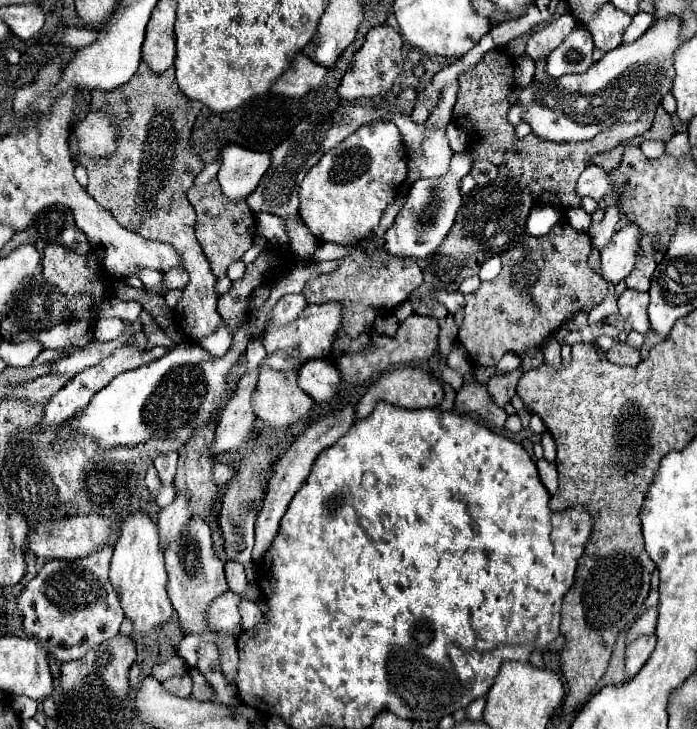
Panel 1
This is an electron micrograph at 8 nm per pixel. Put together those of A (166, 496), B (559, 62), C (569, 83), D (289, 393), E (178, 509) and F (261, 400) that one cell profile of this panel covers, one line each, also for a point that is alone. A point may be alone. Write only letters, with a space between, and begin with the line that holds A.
A
B
C
D F
E

